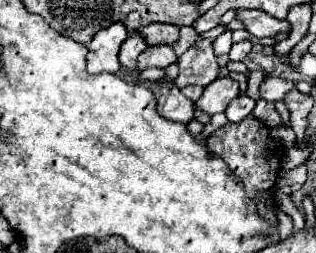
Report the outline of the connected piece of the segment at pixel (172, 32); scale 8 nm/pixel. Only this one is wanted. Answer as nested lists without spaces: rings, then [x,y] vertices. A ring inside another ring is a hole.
[[[152,23],[136,31],[148,45],[174,45],[178,41],[178,27],[166,23]]]

